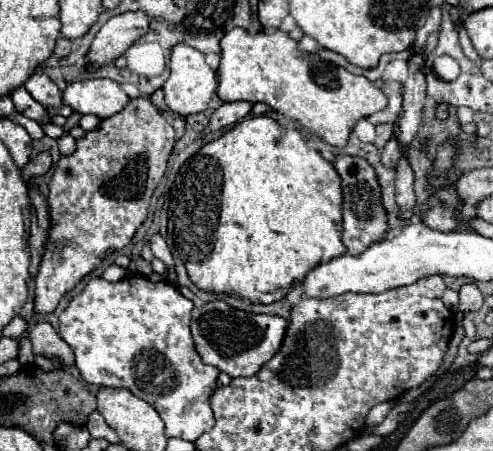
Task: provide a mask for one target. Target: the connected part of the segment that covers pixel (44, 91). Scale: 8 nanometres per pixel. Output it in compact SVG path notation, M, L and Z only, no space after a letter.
M34 73L26 85L28 93L42 103L44 107L52 107L52 109L60 109L62 107L62 91L58 89L58 85L44 73Z

